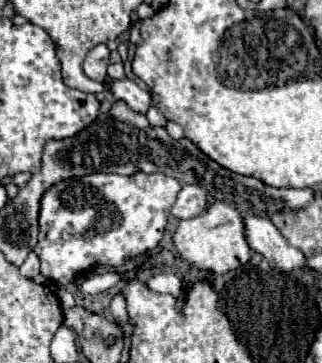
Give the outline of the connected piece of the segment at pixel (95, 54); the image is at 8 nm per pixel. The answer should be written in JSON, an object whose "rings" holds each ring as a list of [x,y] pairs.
{"rings":[[[98,44],[88,52],[84,60],[84,74],[96,82],[104,82],[108,64],[110,64],[110,50],[106,44]]]}

